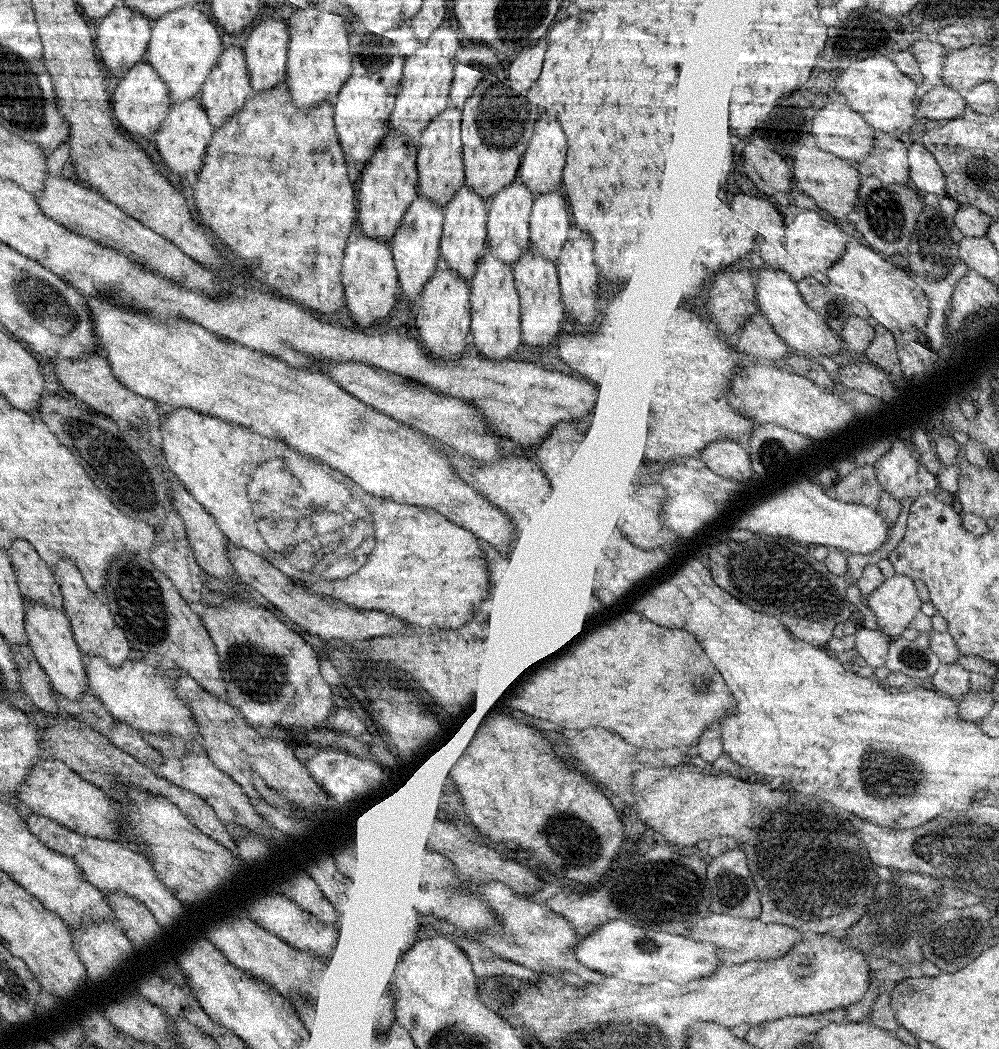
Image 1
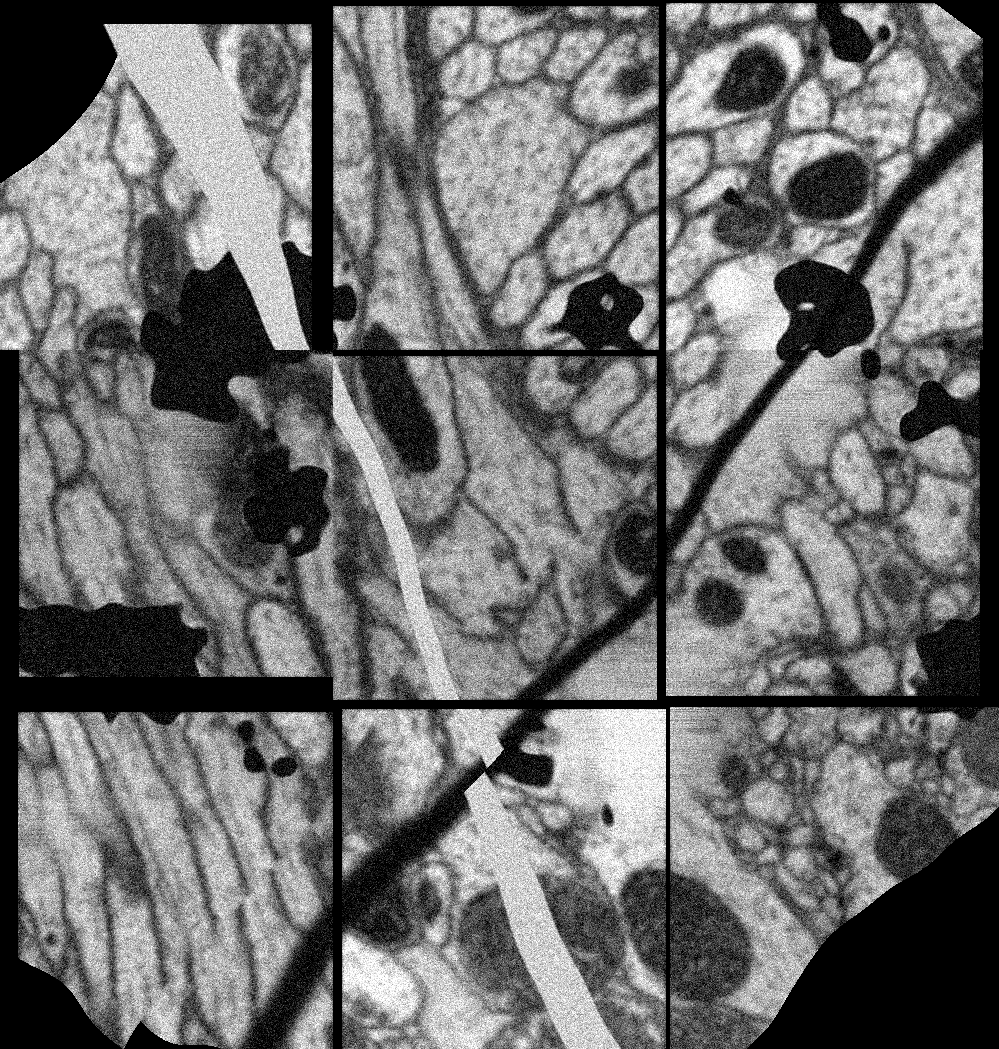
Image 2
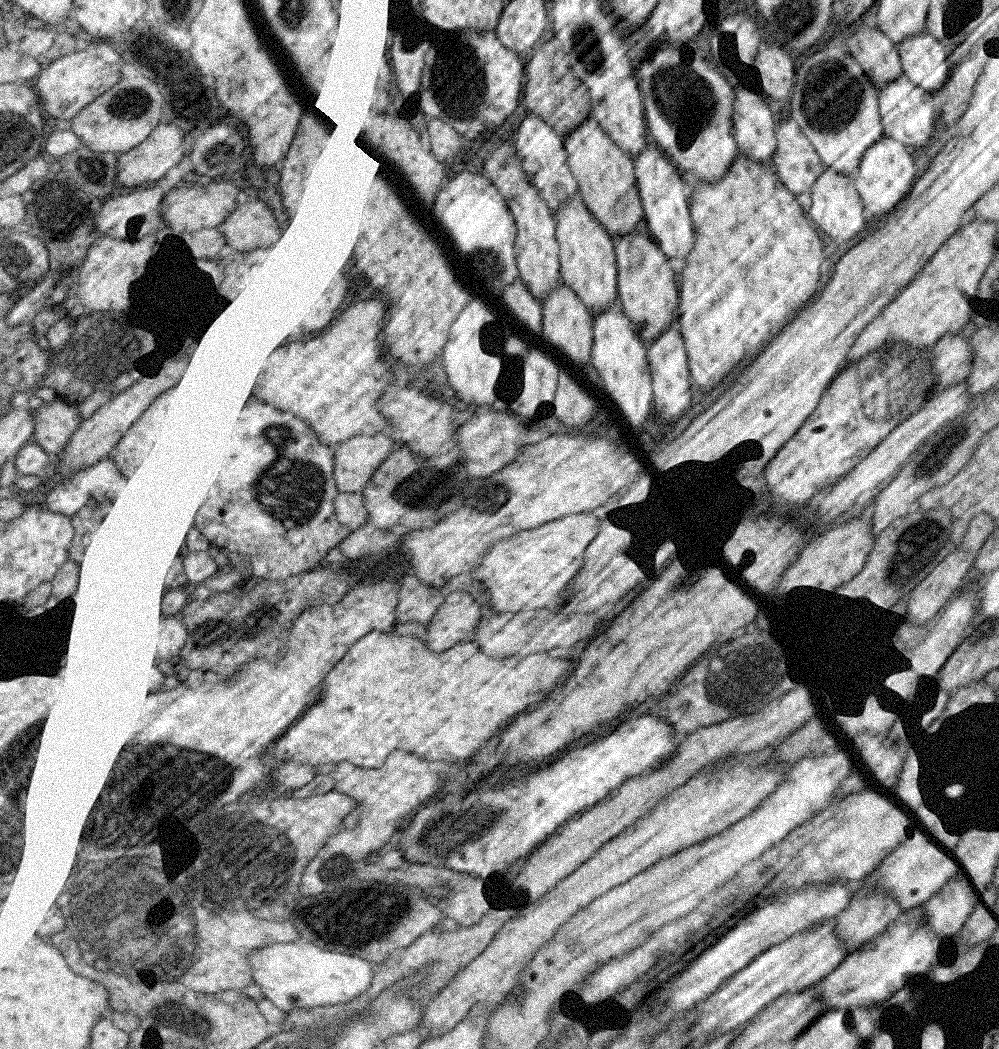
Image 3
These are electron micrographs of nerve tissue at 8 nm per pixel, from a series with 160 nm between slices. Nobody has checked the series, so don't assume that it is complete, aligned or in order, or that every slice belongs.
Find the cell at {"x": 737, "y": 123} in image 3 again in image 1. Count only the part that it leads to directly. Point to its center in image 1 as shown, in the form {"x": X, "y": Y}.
{"x": 266, "y": 48}

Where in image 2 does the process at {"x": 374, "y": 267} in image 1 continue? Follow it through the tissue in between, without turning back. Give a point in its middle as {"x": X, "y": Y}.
{"x": 528, "y": 277}

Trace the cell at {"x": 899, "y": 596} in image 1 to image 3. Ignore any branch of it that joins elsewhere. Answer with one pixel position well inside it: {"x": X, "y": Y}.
{"x": 164, "y": 641}

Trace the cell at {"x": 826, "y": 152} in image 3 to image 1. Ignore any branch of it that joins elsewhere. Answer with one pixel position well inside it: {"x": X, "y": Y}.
{"x": 185, "y": 44}

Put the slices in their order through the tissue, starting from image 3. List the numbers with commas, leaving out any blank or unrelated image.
3, 2, 1

